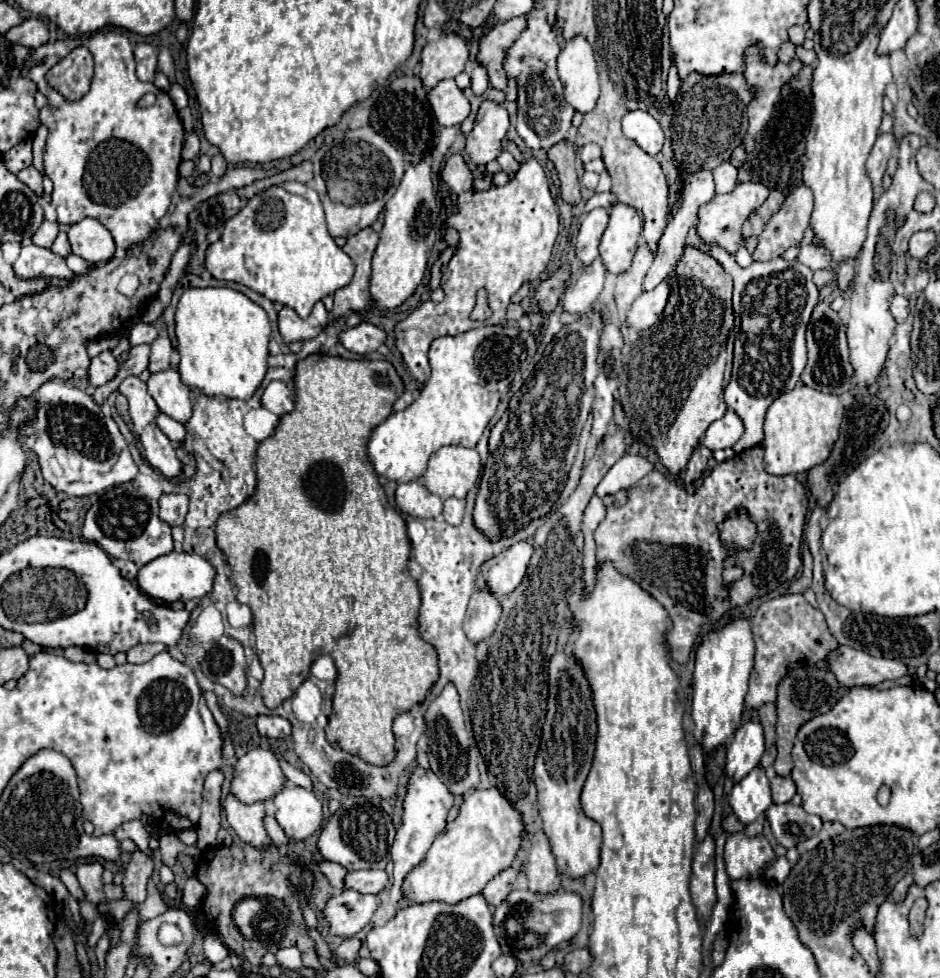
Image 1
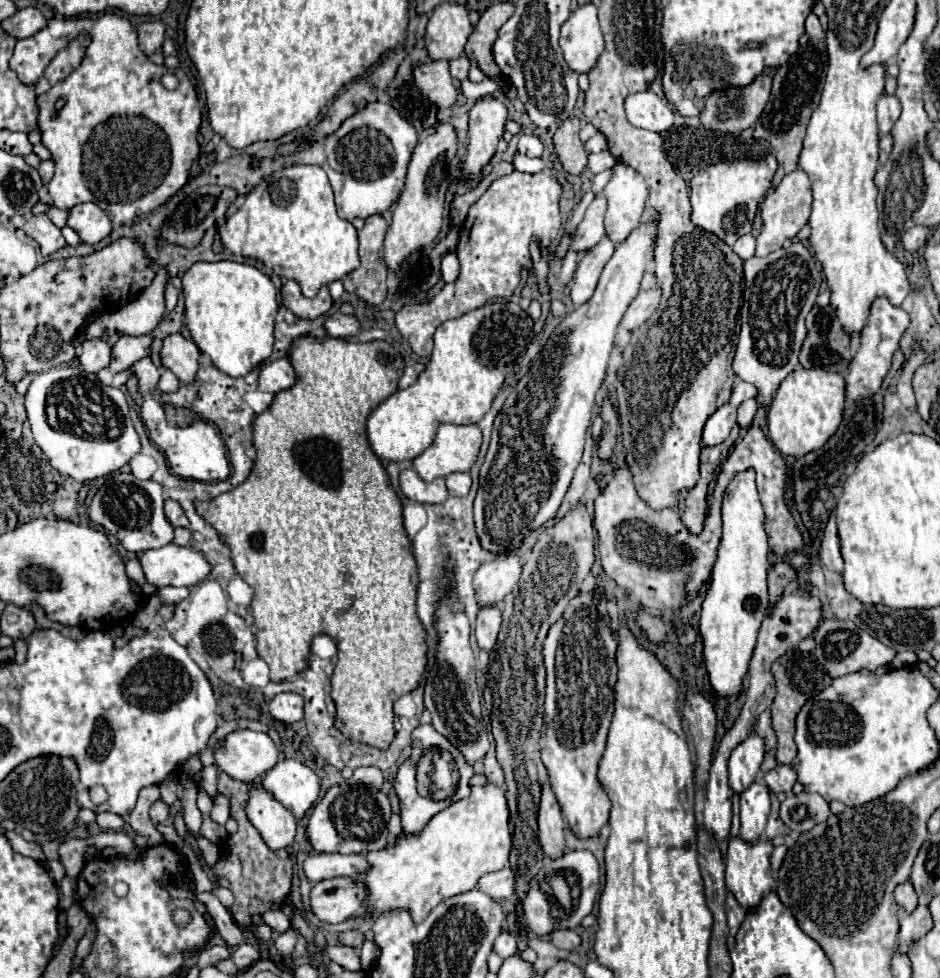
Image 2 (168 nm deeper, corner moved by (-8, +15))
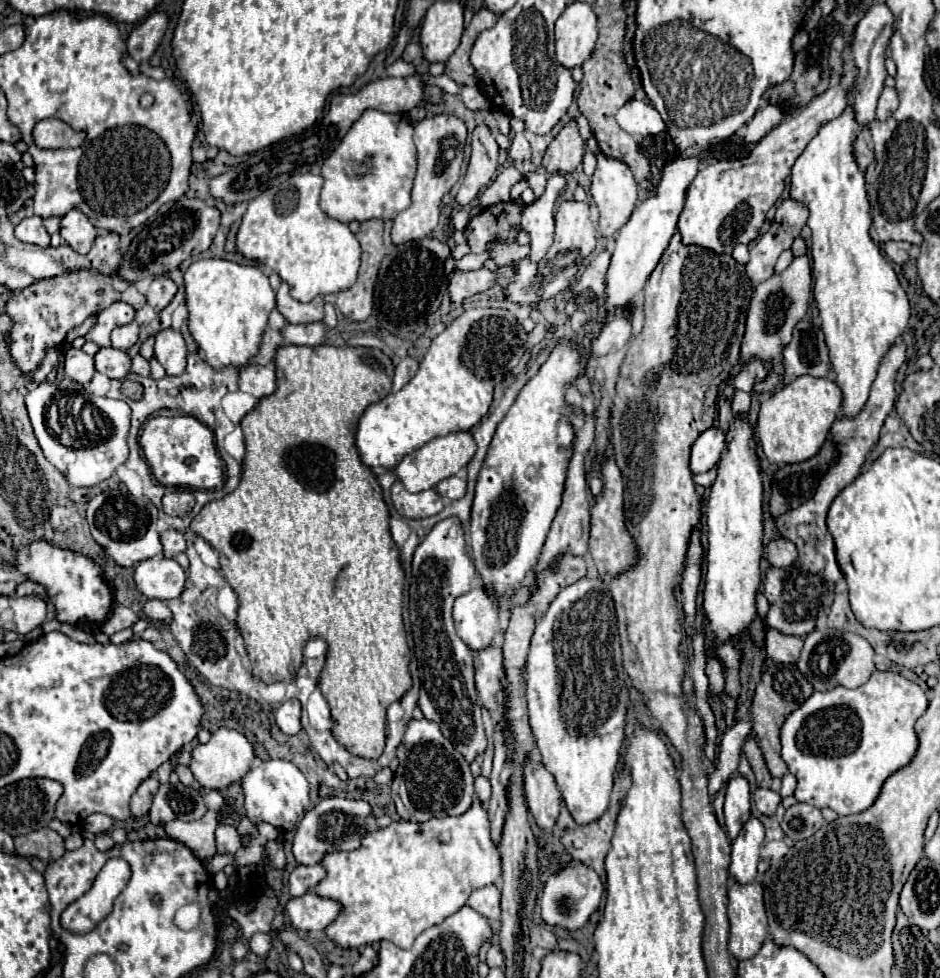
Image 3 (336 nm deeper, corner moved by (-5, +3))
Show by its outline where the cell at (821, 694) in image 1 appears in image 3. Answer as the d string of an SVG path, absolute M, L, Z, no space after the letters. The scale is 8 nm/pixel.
M771 664L769 668L765 668L763 678L757 684L753 706L751 706L753 736L757 738L757 742L763 750L767 768L769 768L771 776L775 776L775 778L783 778L787 774L787 764L781 760L781 724L811 694L813 694L813 686L809 684L809 680L805 680L805 676L801 676L801 672L795 664Z

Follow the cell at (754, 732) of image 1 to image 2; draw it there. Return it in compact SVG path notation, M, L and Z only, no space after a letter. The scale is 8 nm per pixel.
M750 734L748 740L738 744L728 760L730 788L734 794L742 794L756 778L760 764L764 760L764 740L756 734Z

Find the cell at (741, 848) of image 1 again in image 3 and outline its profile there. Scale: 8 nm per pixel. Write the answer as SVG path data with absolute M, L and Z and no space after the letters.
M731 880L727 896L727 914L731 924L729 952L737 960L747 960L757 954L767 938L767 916L761 884L737 884L737 880Z

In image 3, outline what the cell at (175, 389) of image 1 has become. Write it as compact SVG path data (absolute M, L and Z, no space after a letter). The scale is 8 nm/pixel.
M163 330L155 336L155 358L165 368L169 376L179 376L185 372L187 348L185 340L177 330Z

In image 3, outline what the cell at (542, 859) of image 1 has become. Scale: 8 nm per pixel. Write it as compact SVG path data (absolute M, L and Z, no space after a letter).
M529 756L523 764L523 780L525 798L531 814L535 816L537 826L543 834L553 834L561 810L561 794L555 786L553 776L535 756Z

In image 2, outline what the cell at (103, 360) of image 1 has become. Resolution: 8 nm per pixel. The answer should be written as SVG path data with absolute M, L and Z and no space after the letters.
M84 340L78 354L80 366L88 374L98 374L102 368L108 366L110 360L110 346L102 340Z

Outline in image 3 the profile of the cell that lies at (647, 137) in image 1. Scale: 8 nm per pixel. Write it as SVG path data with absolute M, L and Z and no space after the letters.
M629 100L617 110L617 124L635 138L655 136L665 130L665 122L659 112L645 102Z

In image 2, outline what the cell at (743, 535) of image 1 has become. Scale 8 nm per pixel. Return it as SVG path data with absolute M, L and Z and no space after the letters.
M748 468L738 472L726 486L722 496L722 538L716 552L716 564L712 568L710 584L706 598L702 602L702 620L700 620L700 634L704 642L704 662L710 676L712 688L722 696L738 696L742 692L742 680L748 674L748 662L752 658L756 636L760 624L768 612L768 590L766 590L766 570L768 570L768 538L764 532L764 508L758 498L754 470Z

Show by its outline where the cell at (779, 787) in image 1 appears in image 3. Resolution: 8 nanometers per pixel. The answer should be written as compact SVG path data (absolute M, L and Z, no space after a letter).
M757 788L755 804L757 804L757 810L761 814L771 816L775 812L775 808L779 806L779 802L781 802L781 796L775 790L771 790L771 788Z

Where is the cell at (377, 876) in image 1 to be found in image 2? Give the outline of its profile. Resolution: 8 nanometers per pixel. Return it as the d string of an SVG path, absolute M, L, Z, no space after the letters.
M310 852L304 860L304 874L310 882L320 882L336 876L358 876L364 874L368 862L364 854L326 854Z

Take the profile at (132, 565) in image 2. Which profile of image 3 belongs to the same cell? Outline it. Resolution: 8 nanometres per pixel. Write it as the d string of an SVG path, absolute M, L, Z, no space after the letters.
M147 600L143 606L143 612L149 620L161 620L161 622L171 622L171 610L161 602L161 600Z

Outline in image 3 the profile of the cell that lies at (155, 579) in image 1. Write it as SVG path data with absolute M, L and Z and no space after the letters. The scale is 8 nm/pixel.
M153 556L135 566L135 584L147 598L177 598L185 590L185 582L185 570L165 556Z

